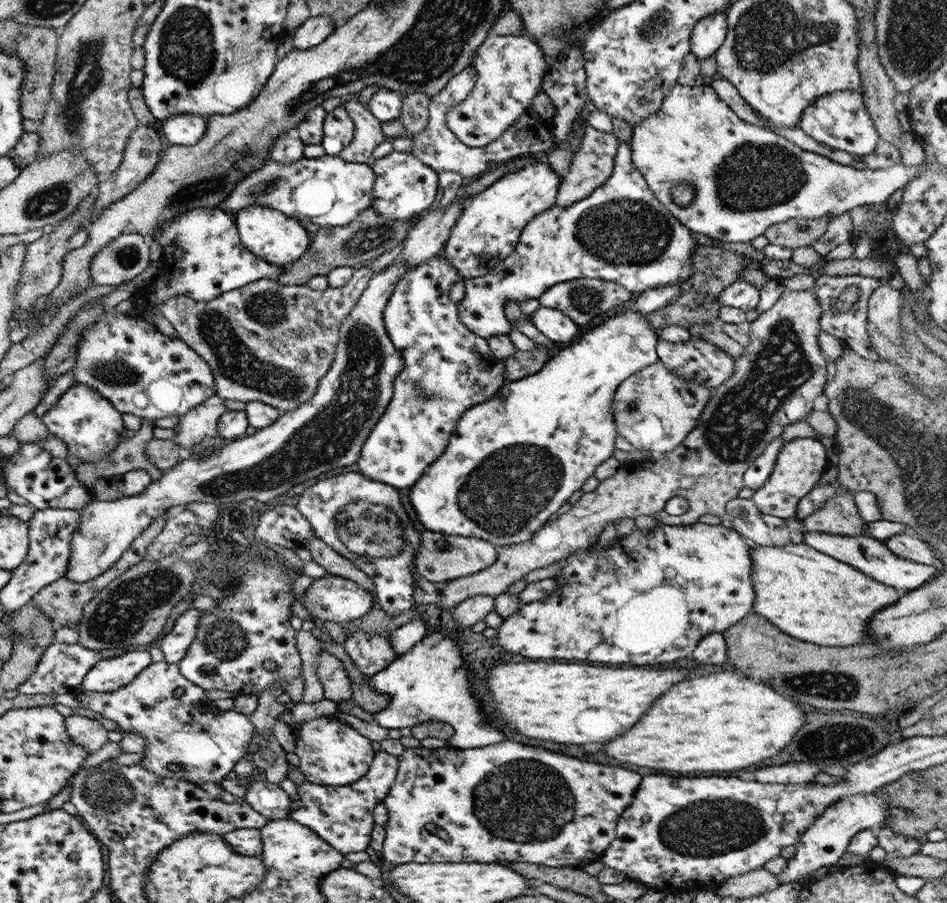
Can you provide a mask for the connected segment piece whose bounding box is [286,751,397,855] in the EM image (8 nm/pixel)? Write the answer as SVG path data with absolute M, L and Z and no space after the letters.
M377 751L367 772L347 786L321 786L309 782L297 785L295 796L290 797L288 816L315 833L322 841L342 855L361 852L368 847L374 825L372 810L387 796L389 785L397 774L397 757Z

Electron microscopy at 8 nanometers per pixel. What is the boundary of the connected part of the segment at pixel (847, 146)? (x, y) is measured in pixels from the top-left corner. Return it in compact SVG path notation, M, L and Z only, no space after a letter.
M852 90L835 91L822 94L803 110L798 123L807 137L824 146L848 152L851 155L863 156L875 150L879 136L863 106L862 95Z

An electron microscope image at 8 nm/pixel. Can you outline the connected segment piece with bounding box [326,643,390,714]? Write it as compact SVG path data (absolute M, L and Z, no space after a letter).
M333 643L326 652L331 654L331 656L335 656L341 662L350 681L352 699L365 713L375 714L389 704L390 698L386 694L374 691L368 685L368 676L359 674L356 667L353 666L353 662L345 654L343 645Z

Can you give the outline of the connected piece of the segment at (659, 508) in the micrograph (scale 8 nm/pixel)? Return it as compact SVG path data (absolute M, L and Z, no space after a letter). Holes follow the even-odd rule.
M811 288L800 291L783 289L769 310L758 314L755 320L744 325L750 336L750 341L744 346L744 354L734 359L732 375L711 391L695 428L673 450L655 455L648 460L621 464L612 476L598 481L596 490L583 493L568 511L543 524L531 540L523 544L499 547L495 562L491 563L491 566L438 585L441 589L441 600L436 603L437 606L441 609L453 609L459 602L475 595L494 598L522 579L524 574L560 561L575 551L587 549L597 542L607 522L615 522L616 519L619 522L621 518L643 515L651 516L658 522L677 526L693 524L702 514L725 516L725 505L744 487L742 476L750 463L763 452L768 442L780 436L784 426L803 420L811 410L813 400L822 394L826 360L820 353L817 340L821 313L821 307ZM673 497L681 497L687 504L686 510L680 515L668 515L664 511L665 503Z

